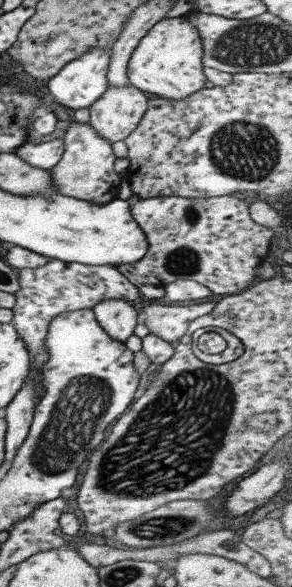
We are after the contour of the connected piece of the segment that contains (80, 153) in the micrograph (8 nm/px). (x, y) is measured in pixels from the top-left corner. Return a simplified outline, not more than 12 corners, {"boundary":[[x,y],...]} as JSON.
{"boundary":[[88,124],[66,129],[53,193],[102,204],[123,176]]}

